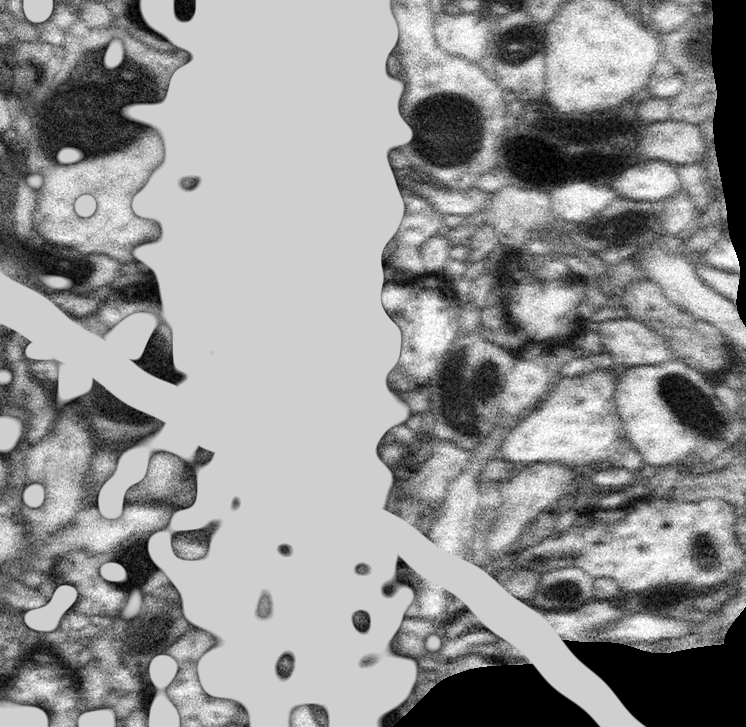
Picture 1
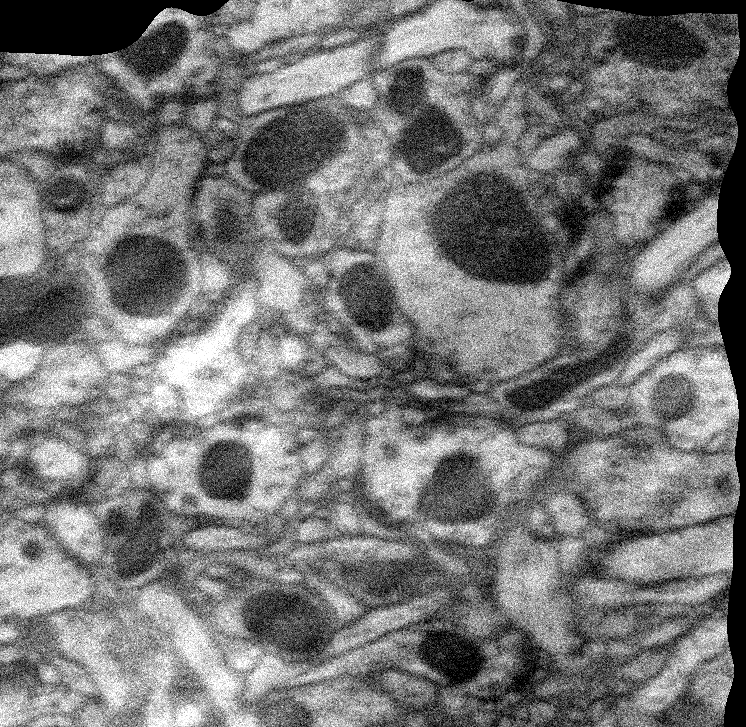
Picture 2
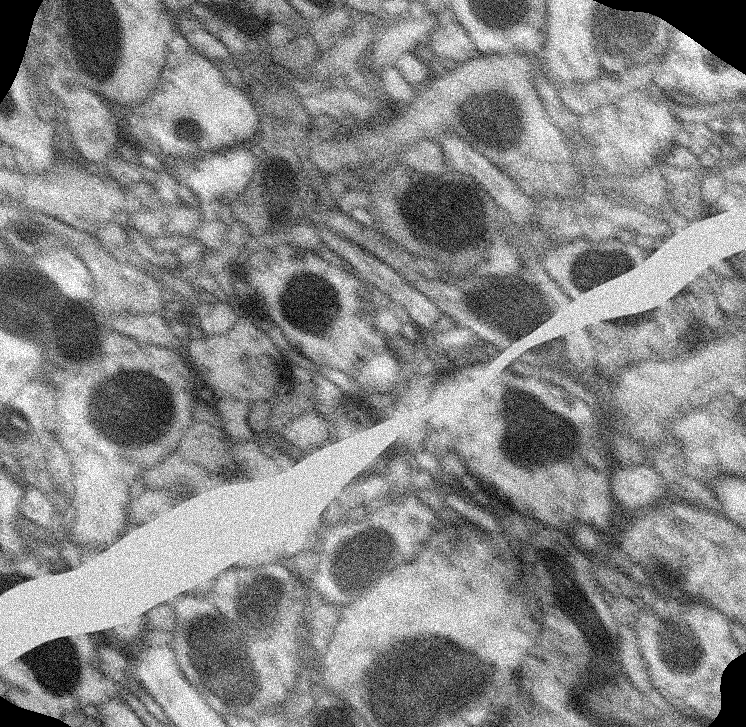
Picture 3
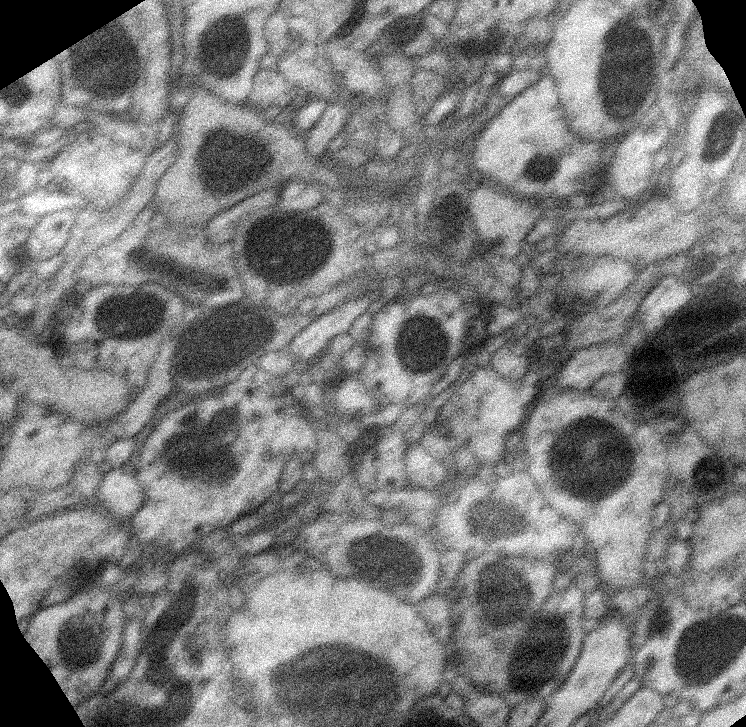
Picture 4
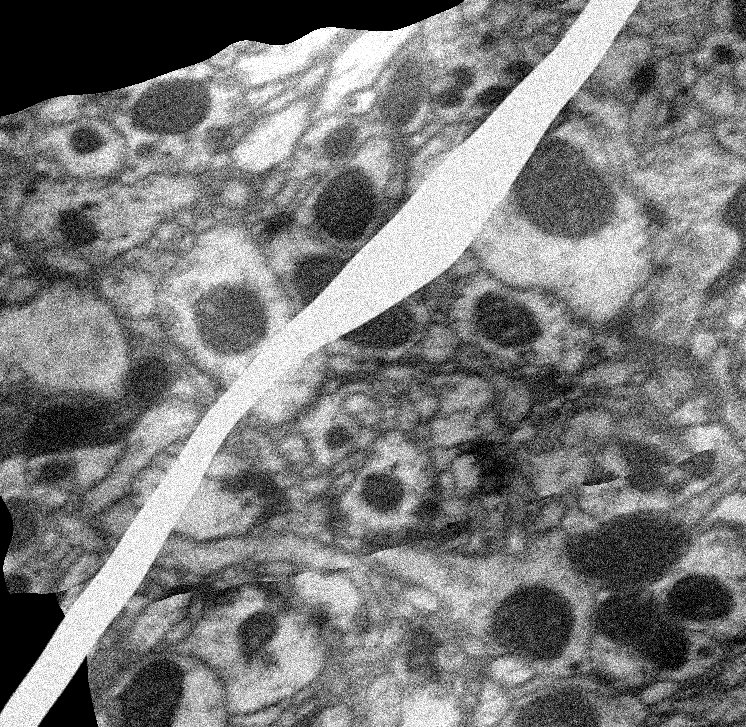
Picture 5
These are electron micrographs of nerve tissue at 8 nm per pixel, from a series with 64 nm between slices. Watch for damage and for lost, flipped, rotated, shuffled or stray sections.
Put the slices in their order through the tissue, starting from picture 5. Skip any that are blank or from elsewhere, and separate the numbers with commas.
5, 4, 3, 2, 1

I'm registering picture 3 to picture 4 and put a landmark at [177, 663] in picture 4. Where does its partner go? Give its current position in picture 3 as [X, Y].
[580, 660]

